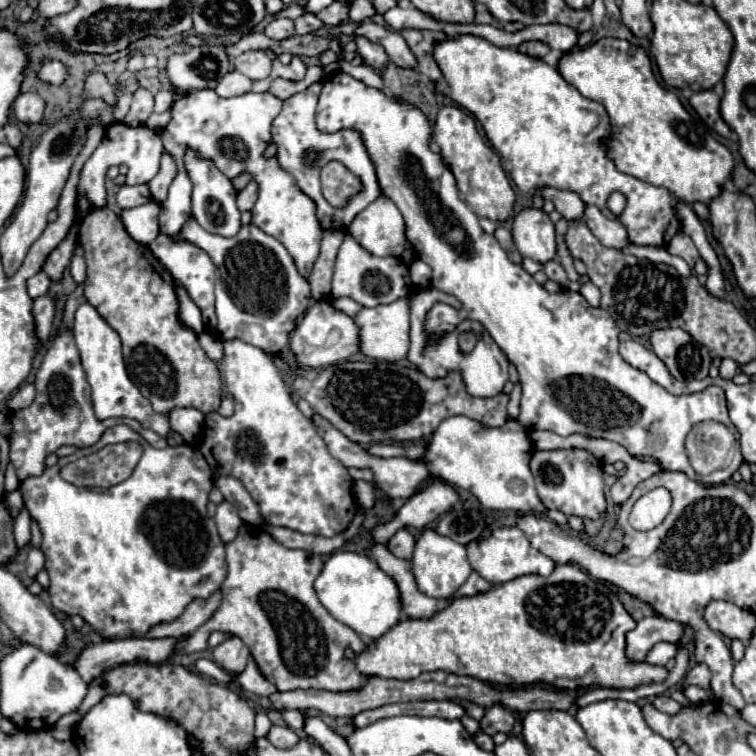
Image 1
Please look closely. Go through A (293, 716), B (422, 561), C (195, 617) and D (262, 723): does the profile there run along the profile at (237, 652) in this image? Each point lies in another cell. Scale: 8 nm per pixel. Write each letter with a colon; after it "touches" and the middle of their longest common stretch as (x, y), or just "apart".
A: apart
B: apart
C: apart
D: apart

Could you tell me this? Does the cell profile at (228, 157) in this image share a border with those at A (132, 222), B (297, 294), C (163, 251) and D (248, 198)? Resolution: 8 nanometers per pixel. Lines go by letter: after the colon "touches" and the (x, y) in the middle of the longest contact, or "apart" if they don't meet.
A: touches (158, 217)
B: touches (283, 247)
C: touches (167, 235)
D: touches (257, 193)

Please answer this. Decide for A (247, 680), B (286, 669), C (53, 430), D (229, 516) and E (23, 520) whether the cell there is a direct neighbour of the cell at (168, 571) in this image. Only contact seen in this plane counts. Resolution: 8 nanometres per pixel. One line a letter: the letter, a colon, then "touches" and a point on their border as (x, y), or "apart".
A: apart
B: touches (226, 566)
C: touches (100, 437)
D: touches (217, 531)
E: touches (28, 512)

